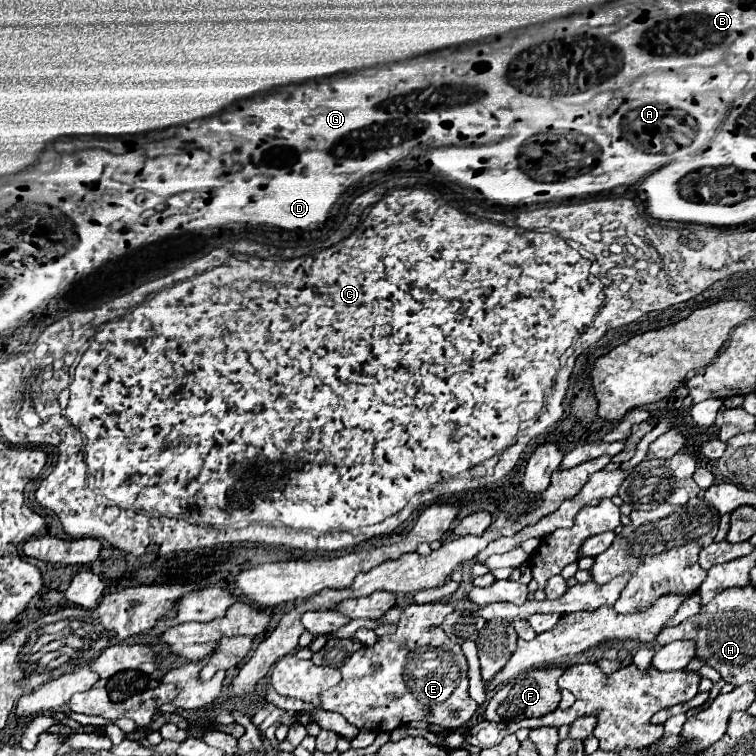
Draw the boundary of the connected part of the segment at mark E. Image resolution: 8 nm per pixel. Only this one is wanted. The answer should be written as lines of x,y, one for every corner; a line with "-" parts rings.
427,603
427,605
409,605
405,607
397,631
393,635
381,637
371,647
361,647
353,653
345,665
341,665
341,683
337,687
319,693
321,709
335,711
343,715
357,729
369,731
393,731
413,721
435,723
443,729
459,729
463,727
477,711
477,703
469,697
469,681
467,681
467,661
459,645
455,645
439,627
447,613
453,613
455,607
449,603

